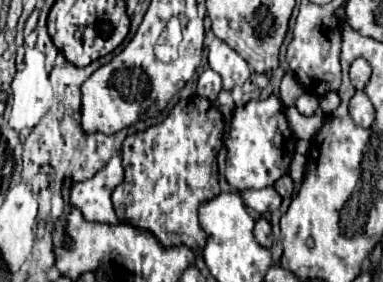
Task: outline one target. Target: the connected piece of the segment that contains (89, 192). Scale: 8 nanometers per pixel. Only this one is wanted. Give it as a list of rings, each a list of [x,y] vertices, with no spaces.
[[[114,155],[104,169],[100,169],[92,179],[74,183],[70,203],[76,205],[86,221],[98,221],[98,223],[118,223],[118,217],[114,213],[110,195],[112,191],[122,183],[124,169],[120,155]]]

